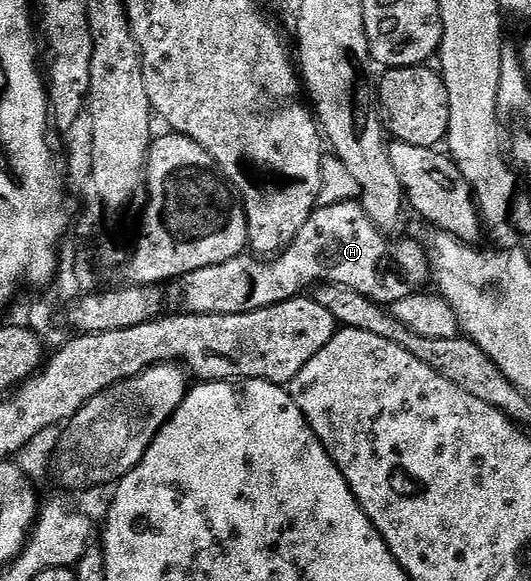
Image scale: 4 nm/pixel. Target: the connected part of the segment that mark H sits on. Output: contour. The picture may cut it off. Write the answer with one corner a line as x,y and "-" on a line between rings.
357,199
354,200
342,200
339,204
326,204
323,203
321,206
314,209
314,213
310,215
308,218
308,222
304,222
304,227
300,229
300,234
296,234
296,238
291,242
291,244
284,249
284,251
278,253
277,256
273,258
259,258
254,254
243,254
241,256
237,256
236,258
228,258
228,262
220,262
216,266
204,266
204,270
196,270
192,274
188,274
187,276
182,277
180,281
180,287
182,287
182,300
186,303
185,311
190,314
244,314
245,312
251,312
252,310
264,310
268,306
276,306
280,302
284,302
285,300
295,300
296,297
309,293
311,289
315,287
317,284
339,284
340,286
350,287
354,291
358,291
360,294
366,296
370,300
374,300
375,303
381,304
383,306
393,306
396,302
400,302
400,298
404,298
405,296
410,296
413,292
419,291
423,287
422,284
425,280
429,281
431,279
432,273
430,271
430,257
423,245
421,243
417,244
414,240
394,240
398,238
391,238
387,233
380,231
379,228
372,222
372,218
368,216
364,209
362,209
361,203

